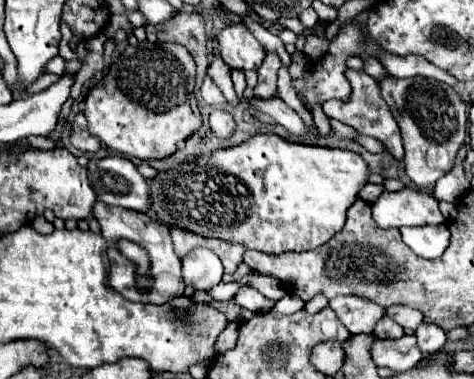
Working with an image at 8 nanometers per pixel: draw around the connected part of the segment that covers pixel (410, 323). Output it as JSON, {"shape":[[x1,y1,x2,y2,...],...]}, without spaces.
{"shape":[[389,307,387,309,387,315,397,321,403,329,417,329,421,323,423,323,423,315,421,311,417,309,411,309,411,307]]}

